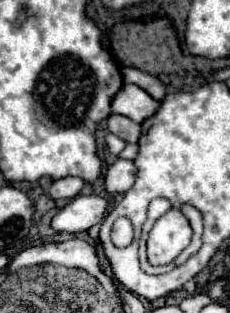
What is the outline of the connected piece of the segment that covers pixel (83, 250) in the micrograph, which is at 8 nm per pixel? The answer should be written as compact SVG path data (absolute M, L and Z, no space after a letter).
M72 238L66 242L54 242L54 244L46 244L46 246L36 246L34 264L44 264L44 262L62 264L62 266L70 266L70 268L84 268L96 278L102 272L100 260L96 256L96 248L78 238Z

